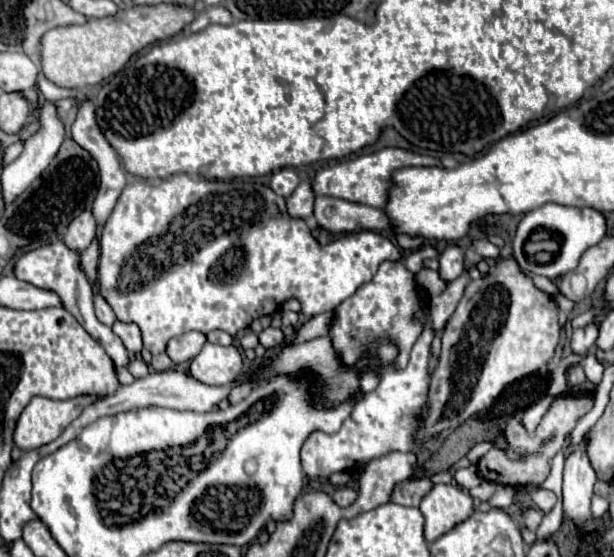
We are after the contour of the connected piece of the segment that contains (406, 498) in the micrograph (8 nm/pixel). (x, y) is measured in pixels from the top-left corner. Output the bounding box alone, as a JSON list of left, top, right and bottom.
[391,478,431,506]

